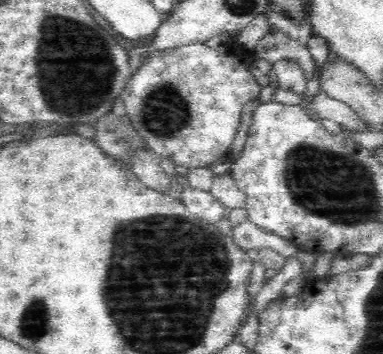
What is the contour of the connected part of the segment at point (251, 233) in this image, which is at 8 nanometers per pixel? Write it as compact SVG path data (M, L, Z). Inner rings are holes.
M248 219L233 227L232 238L243 250L270 248L282 254L286 260L297 257L300 251L292 242L260 229Z

